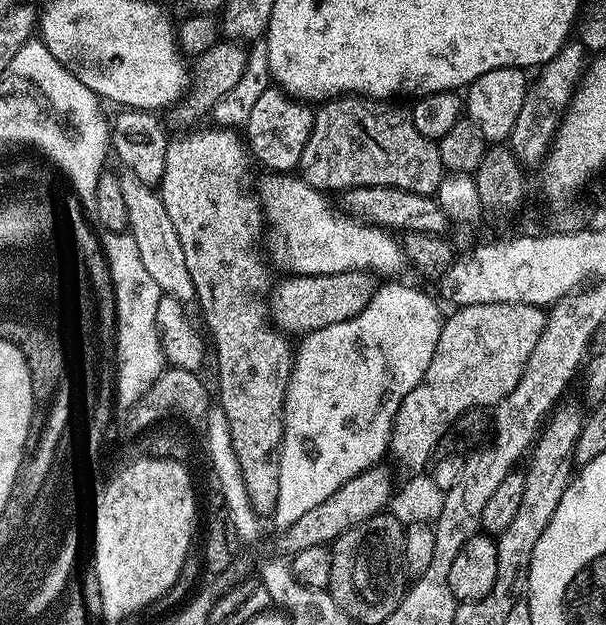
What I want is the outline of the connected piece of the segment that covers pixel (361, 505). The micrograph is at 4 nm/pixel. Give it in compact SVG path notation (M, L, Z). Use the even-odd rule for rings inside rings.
M380 463L366 469L364 473L359 473L353 479L346 481L335 492L333 500L325 505L319 505L316 509L311 509L290 530L289 536L295 544L296 550L311 548L314 545L324 545L334 542L341 530L352 529L361 523L365 523L371 517L376 517L378 513L384 512L390 506L393 496L393 486L391 487L391 473L386 469L386 464Z

